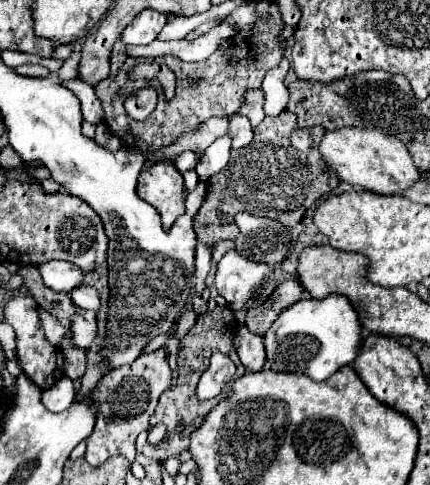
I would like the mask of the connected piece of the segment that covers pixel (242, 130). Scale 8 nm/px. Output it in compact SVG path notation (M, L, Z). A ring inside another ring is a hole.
M231 116L229 120L229 136L233 138L233 148L243 148L253 140L253 128L249 118L245 116Z

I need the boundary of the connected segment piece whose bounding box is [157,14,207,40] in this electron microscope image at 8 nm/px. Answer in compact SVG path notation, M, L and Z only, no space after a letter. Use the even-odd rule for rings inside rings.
M193 14L189 18L185 16L173 16L167 26L159 32L159 40L181 40L185 38L189 32L193 32L195 28L201 26L201 22L205 22L207 14Z

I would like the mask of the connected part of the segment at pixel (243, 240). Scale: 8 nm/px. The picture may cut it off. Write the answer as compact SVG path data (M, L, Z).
M239 212L235 222L241 230L235 238L235 252L251 262L269 266L279 266L289 258L289 250L295 244L291 228L281 226L275 218L253 216L247 212Z

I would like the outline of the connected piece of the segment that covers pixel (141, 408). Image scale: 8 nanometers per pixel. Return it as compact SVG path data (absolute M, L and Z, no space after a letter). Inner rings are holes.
M165 346L151 354L141 354L133 364L105 374L93 390L93 406L97 408L95 430L85 440L85 458L91 466L103 464L109 456L125 456L129 462L135 460L135 438L149 428L149 418L155 412L159 396L171 388L171 368L165 362Z

